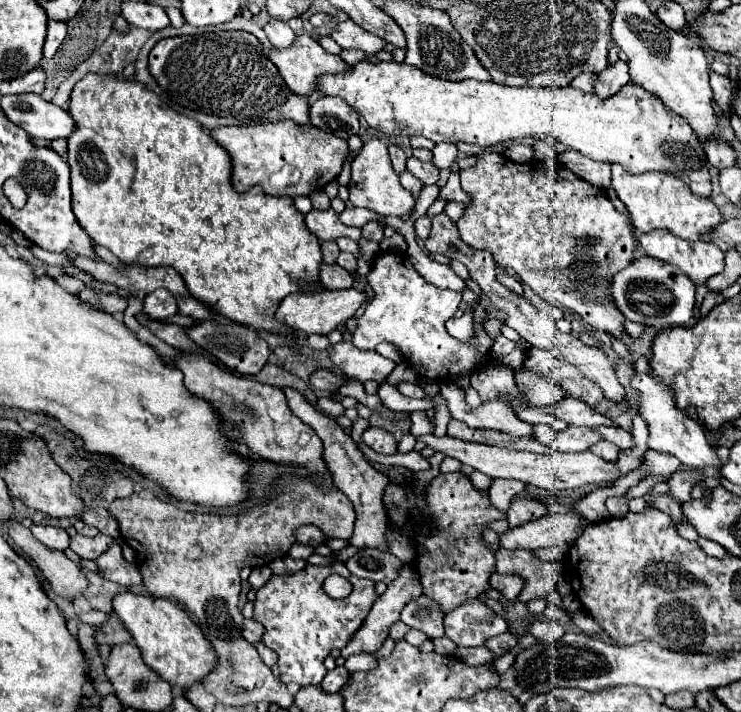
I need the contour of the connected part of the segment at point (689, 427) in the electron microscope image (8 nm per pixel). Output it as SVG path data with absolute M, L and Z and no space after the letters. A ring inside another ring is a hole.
M635 373L631 379L631 385L641 391L641 405L639 405L639 413L641 417L647 421L649 425L649 449L657 449L657 451L665 451L675 455L683 465L691 465L695 469L713 469L719 471L721 469L721 461L715 453L715 449L709 445L707 433L705 429L689 415L685 415L683 411L679 411L675 407L675 399L673 399L673 391L669 391L661 381L657 381L651 375L641 375Z

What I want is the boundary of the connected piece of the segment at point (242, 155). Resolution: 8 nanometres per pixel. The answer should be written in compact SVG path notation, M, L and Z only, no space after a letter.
M277 121L253 127L217 127L211 131L211 135L229 151L233 159L233 187L235 191L241 193L247 191L249 187L259 185L265 193L277 197L291 197L291 199L301 195L309 197L313 191L319 191L333 179L337 179L349 157L347 141L341 141L339 137L333 137L311 125L297 125L295 121Z

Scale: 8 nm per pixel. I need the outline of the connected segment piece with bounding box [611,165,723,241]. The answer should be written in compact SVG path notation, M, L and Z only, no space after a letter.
M611 165L611 169L613 169L611 187L617 193L619 201L627 207L633 227L639 233L669 229L677 237L683 237L687 241L699 241L703 235L709 235L723 221L713 201L707 197L693 195L691 189L679 177L667 175L667 173L631 175L629 171L623 171L621 165Z

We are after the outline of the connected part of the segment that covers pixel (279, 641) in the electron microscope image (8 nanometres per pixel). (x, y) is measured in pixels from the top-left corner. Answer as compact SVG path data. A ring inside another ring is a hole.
M339 561L329 565L305 565L305 569L291 575L273 575L257 591L253 619L265 625L263 643L279 655L279 679L283 683L295 681L301 687L319 685L327 673L323 659L331 649L341 649L353 639L353 635L365 623L377 597L379 595L375 593L373 581L353 577L345 563ZM333 573L345 577L353 585L351 595L345 599L331 599L323 591L323 581Z

